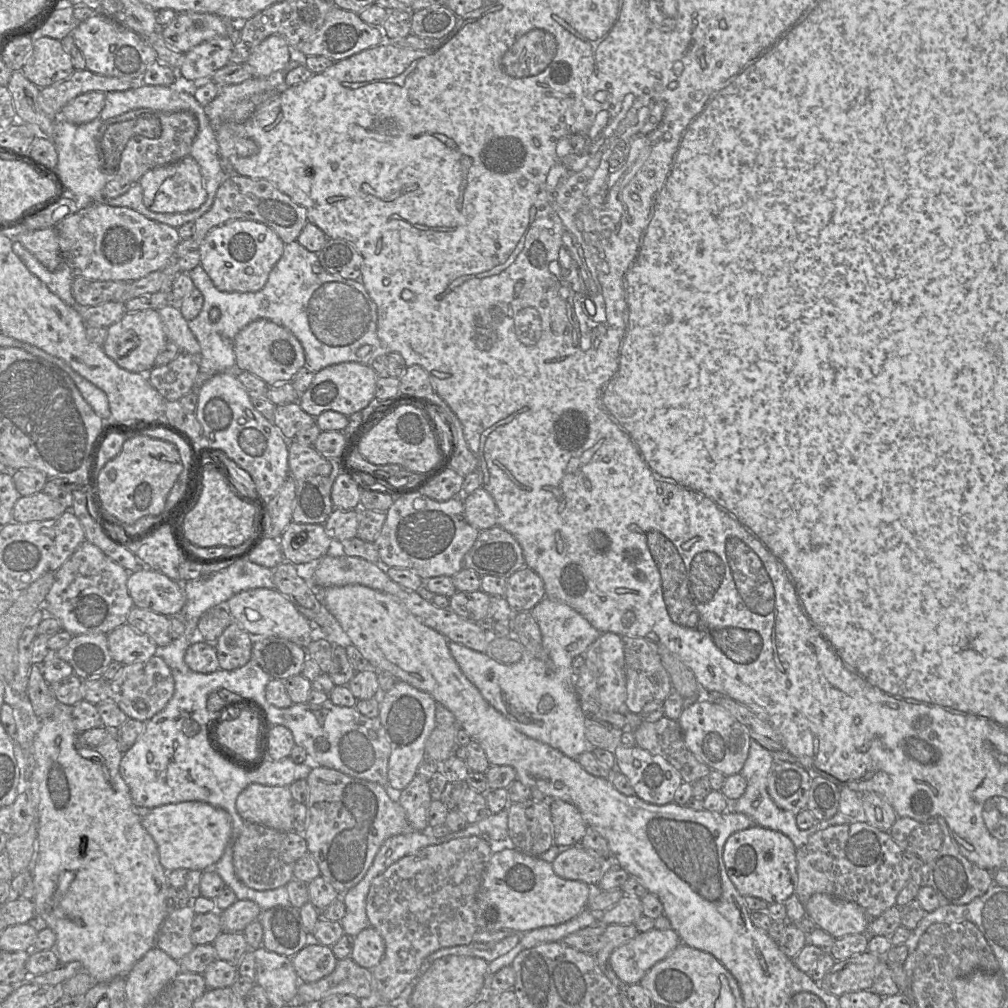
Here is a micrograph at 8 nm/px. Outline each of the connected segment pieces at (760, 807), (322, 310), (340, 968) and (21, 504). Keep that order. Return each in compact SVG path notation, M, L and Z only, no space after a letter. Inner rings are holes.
M752 739L750 742L748 757L741 772L739 773L746 780L747 786L745 792L739 799L736 801L730 801L731 803L729 810L748 815L758 826L783 833L791 839L796 849L799 849L805 845L809 837L817 831L834 825L852 824L858 821L857 818L838 812L828 820L817 821L811 828L807 830L799 829L796 824L796 815L790 811L779 808L768 794L768 778L774 765L775 762L771 752Z
M296 240L284 245L282 256L269 273L265 286L256 292L222 292L214 286L200 264L189 271L188 275L204 298L200 313L188 321L188 327L201 348L196 390L215 374L235 370L234 337L257 319L270 320L290 331L304 349L306 366L315 373L327 366L343 362L369 365L377 356L387 355L390 352L378 338L377 307L363 283L360 280L345 279L328 273L321 266L318 255L307 250ZM214 307L220 310L220 317L217 321L210 321L209 311Z
M351 958L340 959L334 971L313 983L300 982L296 1000L301 1004L320 1003L332 995L352 995L357 999L367 999L372 993L372 971L359 966Z
M39 492L30 496L21 496L14 505L12 517L13 522L37 522L57 518L67 510L70 509L44 492Z

